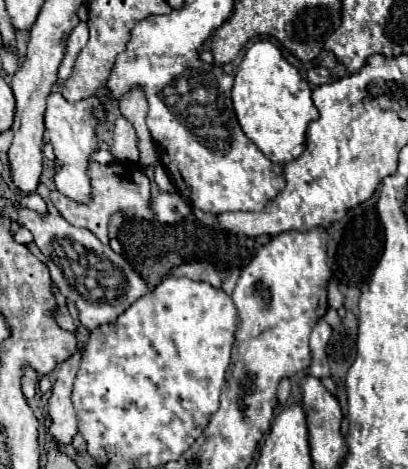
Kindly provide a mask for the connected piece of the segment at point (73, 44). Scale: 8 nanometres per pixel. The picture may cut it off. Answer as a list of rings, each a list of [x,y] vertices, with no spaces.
[[[81,22],[81,24],[77,24],[73,28],[73,32],[69,34],[69,40],[65,44],[65,56],[63,56],[63,62],[59,66],[59,82],[69,78],[71,68],[73,68],[73,64],[77,60],[77,54],[87,44],[87,40],[89,40],[89,30],[87,30],[87,24]]]

